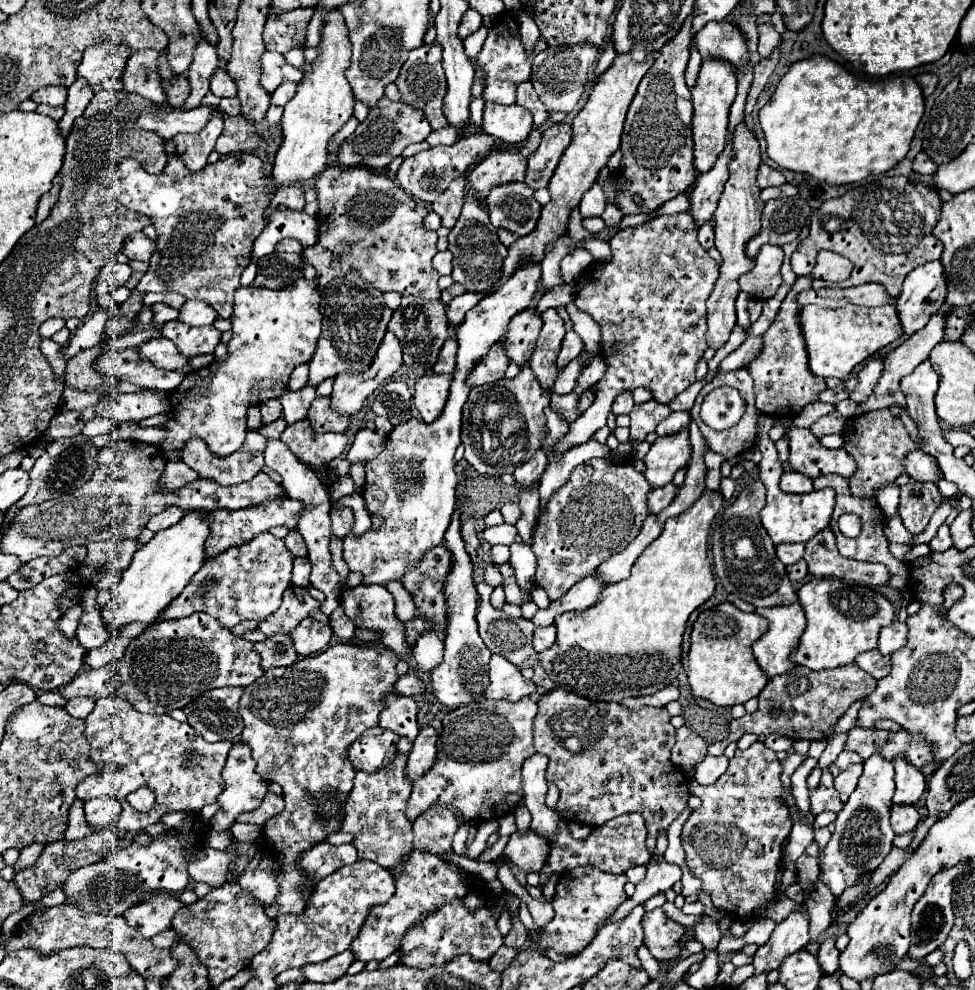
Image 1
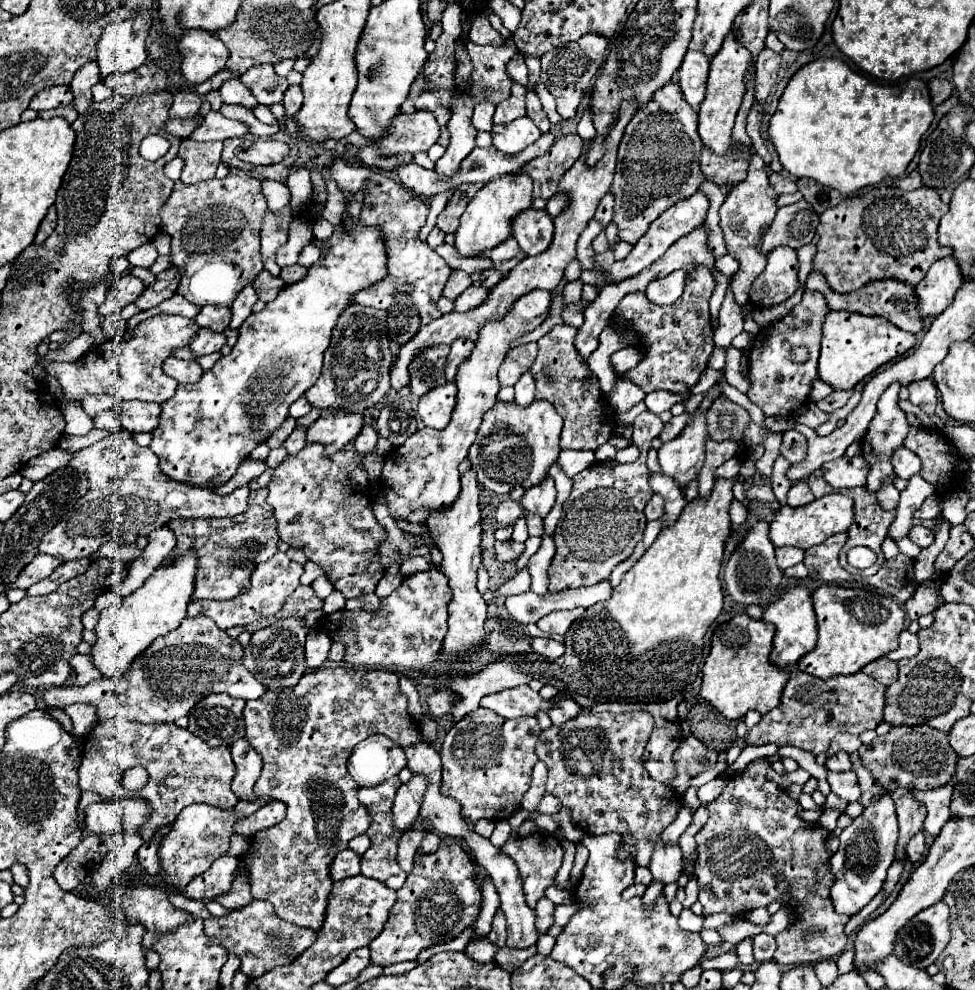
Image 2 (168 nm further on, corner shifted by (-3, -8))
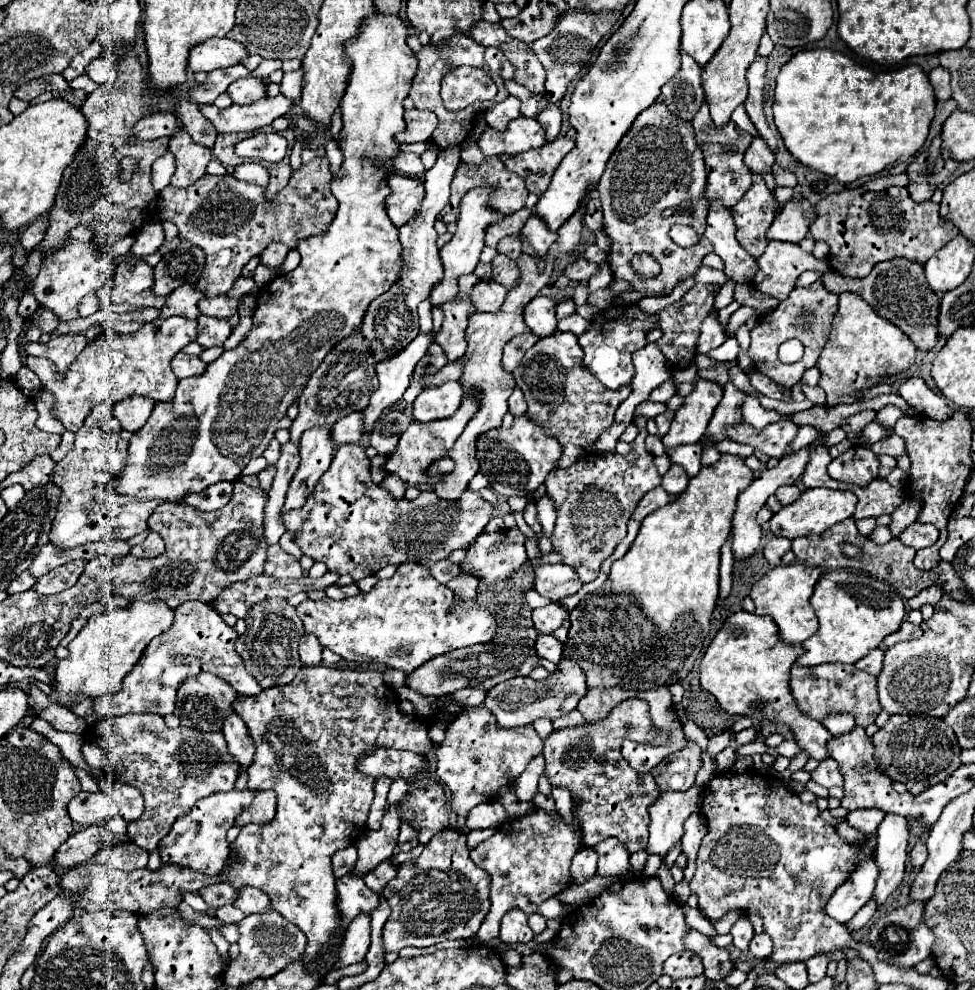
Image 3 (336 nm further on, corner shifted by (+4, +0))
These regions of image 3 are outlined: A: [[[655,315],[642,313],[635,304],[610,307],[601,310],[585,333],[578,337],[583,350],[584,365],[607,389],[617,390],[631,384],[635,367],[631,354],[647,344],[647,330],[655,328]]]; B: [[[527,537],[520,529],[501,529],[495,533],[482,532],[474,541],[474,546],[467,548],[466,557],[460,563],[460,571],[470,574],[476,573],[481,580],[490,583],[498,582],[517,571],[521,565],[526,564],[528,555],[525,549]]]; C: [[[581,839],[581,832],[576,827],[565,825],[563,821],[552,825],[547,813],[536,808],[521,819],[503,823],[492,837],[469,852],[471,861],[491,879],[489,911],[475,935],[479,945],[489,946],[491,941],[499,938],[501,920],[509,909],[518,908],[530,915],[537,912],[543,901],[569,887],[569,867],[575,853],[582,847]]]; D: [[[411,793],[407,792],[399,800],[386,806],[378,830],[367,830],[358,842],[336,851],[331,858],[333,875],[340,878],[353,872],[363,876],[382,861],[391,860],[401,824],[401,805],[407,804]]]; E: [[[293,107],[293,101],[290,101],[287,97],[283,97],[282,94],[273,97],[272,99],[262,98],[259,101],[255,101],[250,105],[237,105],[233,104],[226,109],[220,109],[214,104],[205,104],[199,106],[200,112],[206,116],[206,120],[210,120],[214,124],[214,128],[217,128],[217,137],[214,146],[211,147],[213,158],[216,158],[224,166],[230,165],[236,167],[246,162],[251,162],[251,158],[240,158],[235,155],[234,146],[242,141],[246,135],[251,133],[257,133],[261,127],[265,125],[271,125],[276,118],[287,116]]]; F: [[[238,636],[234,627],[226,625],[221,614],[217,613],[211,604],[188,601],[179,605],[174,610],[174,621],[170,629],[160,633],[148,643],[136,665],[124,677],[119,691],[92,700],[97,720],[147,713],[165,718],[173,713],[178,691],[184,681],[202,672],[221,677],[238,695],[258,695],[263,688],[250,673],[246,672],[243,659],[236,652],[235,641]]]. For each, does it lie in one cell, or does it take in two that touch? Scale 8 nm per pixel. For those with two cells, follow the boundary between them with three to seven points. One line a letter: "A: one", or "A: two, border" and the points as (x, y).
A: one
B: one
C: one
D: two, border (354, 844), (357, 858), (353, 871)
E: two, border (217, 133), (243, 132), (246, 134)
F: one

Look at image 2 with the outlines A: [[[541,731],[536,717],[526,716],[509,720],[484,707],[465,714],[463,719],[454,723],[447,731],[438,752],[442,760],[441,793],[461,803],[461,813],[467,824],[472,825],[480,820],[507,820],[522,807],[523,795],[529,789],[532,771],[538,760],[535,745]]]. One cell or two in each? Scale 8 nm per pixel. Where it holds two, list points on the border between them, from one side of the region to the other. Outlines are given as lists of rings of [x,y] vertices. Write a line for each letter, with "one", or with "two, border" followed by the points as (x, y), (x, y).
A: one

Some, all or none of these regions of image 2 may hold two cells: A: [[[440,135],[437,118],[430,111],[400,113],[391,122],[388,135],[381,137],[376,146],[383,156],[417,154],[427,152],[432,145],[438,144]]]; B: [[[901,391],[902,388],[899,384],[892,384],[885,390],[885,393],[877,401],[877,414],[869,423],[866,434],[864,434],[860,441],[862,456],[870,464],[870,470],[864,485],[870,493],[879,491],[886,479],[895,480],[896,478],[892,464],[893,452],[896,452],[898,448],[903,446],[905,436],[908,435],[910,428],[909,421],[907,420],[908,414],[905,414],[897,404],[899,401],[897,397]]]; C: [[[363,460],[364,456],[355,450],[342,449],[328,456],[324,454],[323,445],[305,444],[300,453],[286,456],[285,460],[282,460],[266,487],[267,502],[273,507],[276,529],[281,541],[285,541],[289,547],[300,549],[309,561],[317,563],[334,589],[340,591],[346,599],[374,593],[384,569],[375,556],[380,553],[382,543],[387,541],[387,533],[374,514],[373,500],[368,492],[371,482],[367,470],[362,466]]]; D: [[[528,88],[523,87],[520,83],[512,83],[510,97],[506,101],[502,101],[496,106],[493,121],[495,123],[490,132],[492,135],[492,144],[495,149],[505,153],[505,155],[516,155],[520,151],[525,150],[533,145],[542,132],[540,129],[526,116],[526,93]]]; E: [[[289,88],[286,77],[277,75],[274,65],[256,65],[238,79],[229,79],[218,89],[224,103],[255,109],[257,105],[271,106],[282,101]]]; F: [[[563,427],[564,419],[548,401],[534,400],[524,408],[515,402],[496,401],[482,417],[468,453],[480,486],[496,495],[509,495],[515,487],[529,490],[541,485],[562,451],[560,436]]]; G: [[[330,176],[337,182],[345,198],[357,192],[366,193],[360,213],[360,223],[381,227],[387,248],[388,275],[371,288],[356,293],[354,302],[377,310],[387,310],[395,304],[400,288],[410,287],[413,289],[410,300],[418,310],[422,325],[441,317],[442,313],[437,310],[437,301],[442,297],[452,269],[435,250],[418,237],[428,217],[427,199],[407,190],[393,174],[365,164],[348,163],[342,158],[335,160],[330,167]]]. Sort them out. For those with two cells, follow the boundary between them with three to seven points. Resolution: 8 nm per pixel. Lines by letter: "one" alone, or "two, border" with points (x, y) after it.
A: one
B: one
C: one
D: two, border (525, 116), (519, 116), (506, 124), (495, 124)
E: two, border (238, 79), (250, 91), (260, 103)
F: one
G: one

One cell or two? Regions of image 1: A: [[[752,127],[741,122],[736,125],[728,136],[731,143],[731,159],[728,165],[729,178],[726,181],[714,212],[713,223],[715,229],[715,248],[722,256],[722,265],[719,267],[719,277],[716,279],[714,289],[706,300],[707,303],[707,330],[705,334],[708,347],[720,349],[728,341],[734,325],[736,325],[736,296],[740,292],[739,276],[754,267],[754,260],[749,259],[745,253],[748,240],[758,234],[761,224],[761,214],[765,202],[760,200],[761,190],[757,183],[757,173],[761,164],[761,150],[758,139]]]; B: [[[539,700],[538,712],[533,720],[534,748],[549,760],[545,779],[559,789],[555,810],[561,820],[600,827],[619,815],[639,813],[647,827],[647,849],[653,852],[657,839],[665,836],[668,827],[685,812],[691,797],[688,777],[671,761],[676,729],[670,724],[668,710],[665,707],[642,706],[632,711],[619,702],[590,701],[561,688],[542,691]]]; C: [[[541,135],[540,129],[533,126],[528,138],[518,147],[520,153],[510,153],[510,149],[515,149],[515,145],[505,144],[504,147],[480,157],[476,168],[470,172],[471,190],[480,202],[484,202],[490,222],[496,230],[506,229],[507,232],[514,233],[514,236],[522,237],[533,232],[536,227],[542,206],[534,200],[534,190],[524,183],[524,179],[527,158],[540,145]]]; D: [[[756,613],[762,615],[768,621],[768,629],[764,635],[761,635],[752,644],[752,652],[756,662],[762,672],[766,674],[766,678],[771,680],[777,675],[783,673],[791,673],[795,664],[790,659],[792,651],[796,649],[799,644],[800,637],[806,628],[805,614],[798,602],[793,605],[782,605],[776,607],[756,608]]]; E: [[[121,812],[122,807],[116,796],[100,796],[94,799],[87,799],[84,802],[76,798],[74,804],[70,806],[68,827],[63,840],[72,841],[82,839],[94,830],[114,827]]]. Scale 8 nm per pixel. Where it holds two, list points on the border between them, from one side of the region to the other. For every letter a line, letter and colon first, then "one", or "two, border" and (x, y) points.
A: one
B: one
C: two, border (523, 182), (517, 180), (495, 185), (485, 195), (483, 201)
D: one
E: two, border (83, 802), (84, 819), (95, 829)

